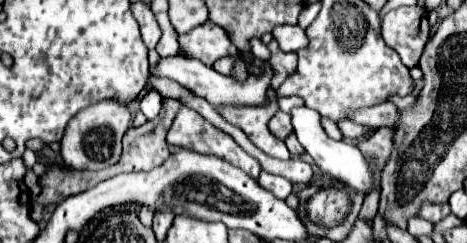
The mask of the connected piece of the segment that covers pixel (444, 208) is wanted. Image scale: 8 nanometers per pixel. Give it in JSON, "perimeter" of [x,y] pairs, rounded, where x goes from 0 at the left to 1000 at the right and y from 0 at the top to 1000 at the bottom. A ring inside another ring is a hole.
{"perimeter":[[[908,831],[899,848],[895,889],[908,905],[934,922],[955,889],[964,881],[964,856],[959,840],[921,840],[921,831]]]}

